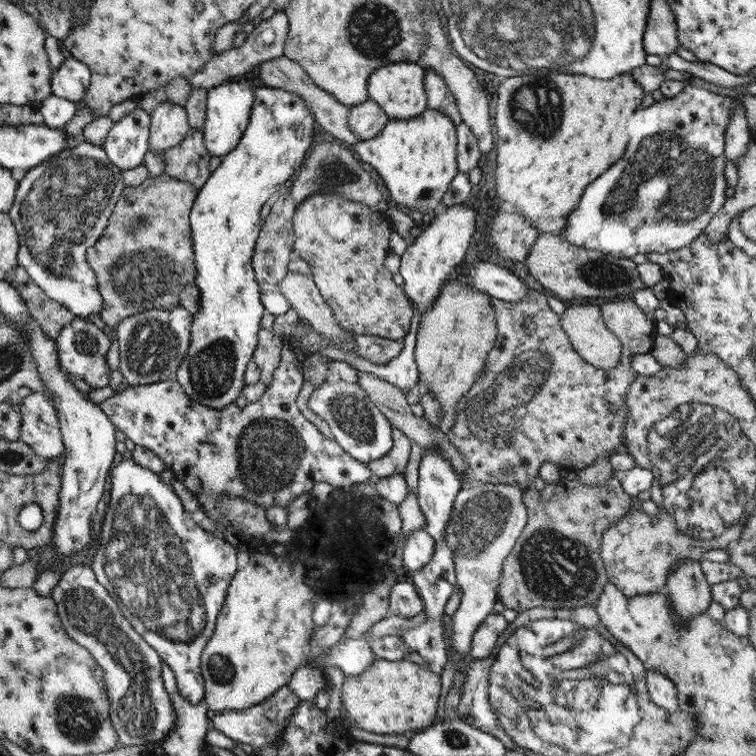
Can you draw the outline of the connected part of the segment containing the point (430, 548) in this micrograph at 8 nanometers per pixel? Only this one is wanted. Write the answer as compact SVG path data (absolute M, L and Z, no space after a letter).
M424 529L412 531L403 540L402 559L406 568L411 571L418 571L424 565L431 562L436 549L436 540Z

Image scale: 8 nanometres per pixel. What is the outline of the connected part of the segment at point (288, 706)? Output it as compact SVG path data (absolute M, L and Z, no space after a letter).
M284 685L272 696L257 703L256 706L250 706L244 710L224 710L222 714L209 716L210 728L222 732L222 734L237 742L253 745L255 749L264 749L264 746L272 746L280 740L280 734L284 732L286 724L290 722L298 702L300 702L300 699L290 689L290 685Z

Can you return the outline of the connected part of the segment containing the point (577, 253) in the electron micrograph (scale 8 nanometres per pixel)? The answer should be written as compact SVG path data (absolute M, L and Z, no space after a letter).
M552 232L538 236L526 256L525 264L534 279L542 287L566 301L574 298L605 298L610 300L633 300L633 294L645 288L640 279L636 262L632 259L617 259L600 251L585 249L564 241Z

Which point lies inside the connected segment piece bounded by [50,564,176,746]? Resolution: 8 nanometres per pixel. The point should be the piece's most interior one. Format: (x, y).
(142, 712)

